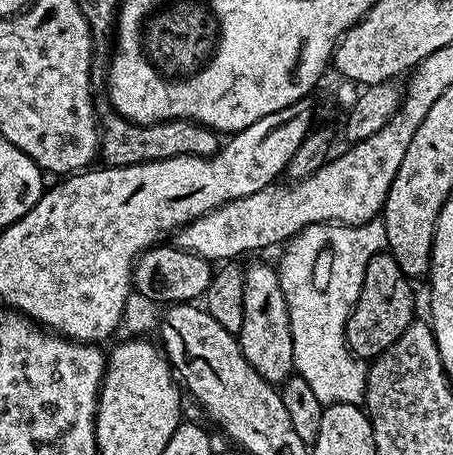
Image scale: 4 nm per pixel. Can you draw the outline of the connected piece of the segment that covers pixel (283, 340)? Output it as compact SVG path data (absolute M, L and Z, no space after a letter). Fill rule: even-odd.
M253 264L244 269L243 275L243 322L239 333L243 358L268 384L280 386L295 372L289 311L281 278L278 269L269 264Z

